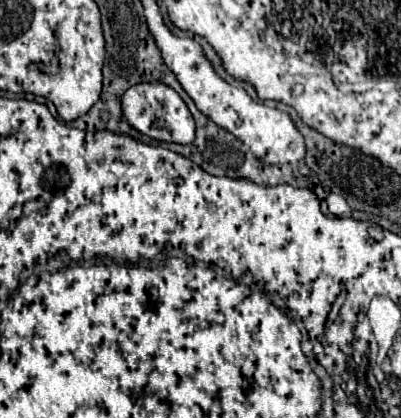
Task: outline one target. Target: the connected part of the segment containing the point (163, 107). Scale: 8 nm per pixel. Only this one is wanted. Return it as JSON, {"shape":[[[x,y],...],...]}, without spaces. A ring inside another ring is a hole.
{"shape":[[[138,84],[126,90],[122,96],[122,114],[126,122],[136,128],[140,134],[146,134],[158,142],[174,142],[174,144],[192,144],[194,142],[194,118],[182,98],[170,90],[170,86],[154,84]]]}

